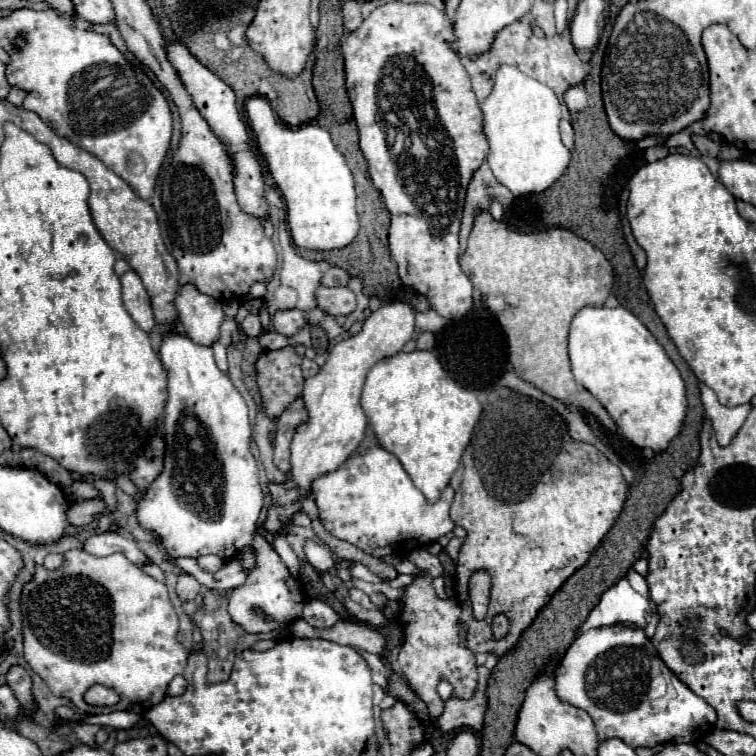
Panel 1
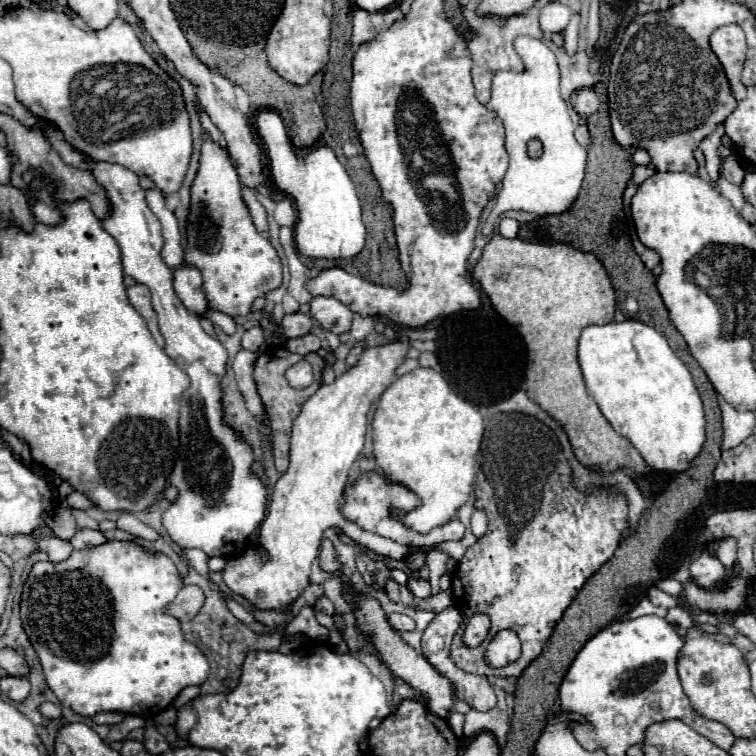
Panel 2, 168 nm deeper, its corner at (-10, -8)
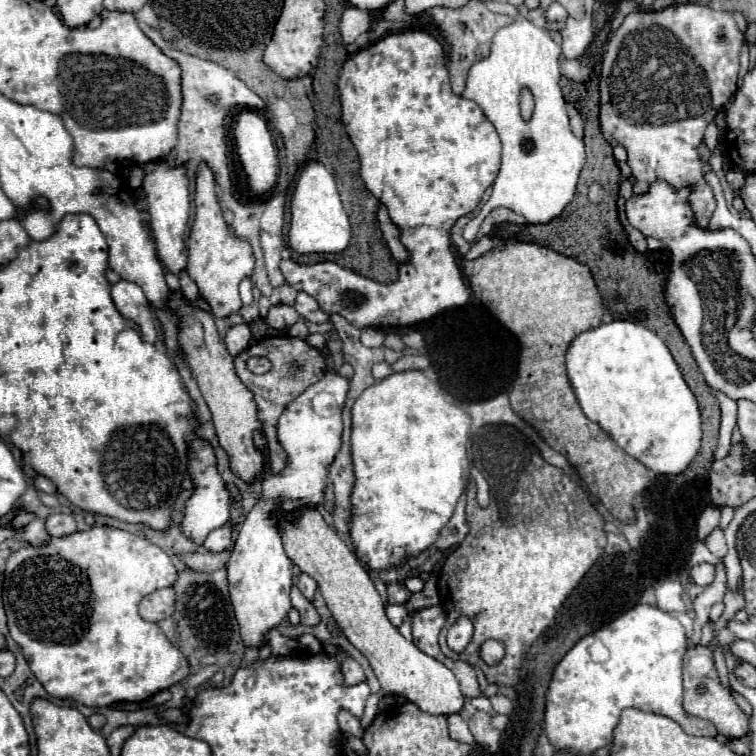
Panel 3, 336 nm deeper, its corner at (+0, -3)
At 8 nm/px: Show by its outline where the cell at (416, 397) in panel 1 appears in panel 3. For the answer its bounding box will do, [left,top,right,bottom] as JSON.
[350,371,470,571]

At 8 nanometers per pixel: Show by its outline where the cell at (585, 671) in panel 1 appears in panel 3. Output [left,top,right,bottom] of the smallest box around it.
[544,605,718,755]

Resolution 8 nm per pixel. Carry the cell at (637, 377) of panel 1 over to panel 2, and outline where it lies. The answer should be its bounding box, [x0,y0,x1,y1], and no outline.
[578,318,706,472]

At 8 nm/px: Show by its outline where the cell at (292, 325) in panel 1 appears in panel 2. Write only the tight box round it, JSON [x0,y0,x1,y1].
[282,312,312,338]

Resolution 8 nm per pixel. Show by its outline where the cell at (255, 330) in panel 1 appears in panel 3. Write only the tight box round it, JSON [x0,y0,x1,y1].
[224,323,252,355]

